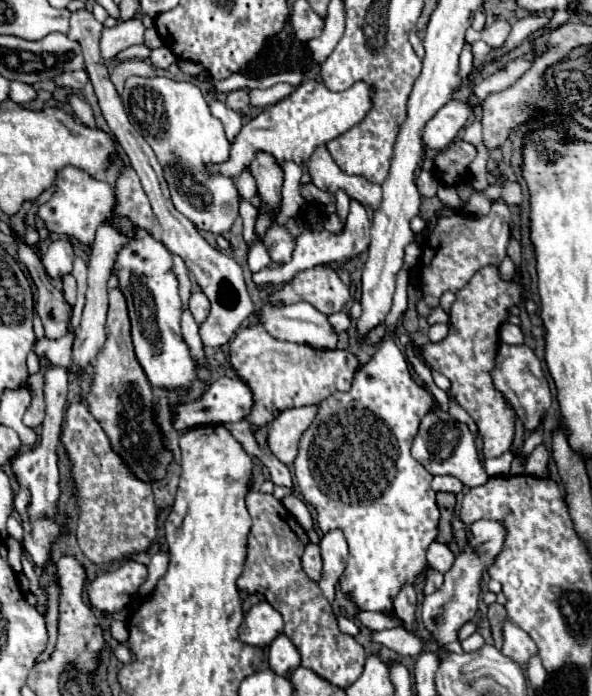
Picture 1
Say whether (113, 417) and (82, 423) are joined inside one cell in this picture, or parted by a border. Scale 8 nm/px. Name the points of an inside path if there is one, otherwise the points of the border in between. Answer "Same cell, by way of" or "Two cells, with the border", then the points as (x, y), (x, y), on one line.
Two cells, with the border (84, 402), (88, 406), (92, 417), (95, 417), (95, 420), (99, 422), (101, 428), (107, 433), (113, 450), (123, 458), (131, 469)

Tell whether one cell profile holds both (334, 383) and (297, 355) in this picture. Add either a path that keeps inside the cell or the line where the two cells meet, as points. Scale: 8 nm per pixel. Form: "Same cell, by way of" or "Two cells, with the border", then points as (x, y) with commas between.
Same cell, by way of (320, 364)

